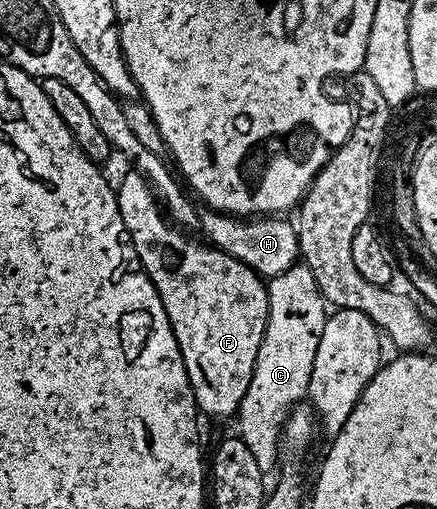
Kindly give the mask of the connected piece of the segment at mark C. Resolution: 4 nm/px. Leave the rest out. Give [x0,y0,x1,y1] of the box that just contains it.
[236,265,328,473]

